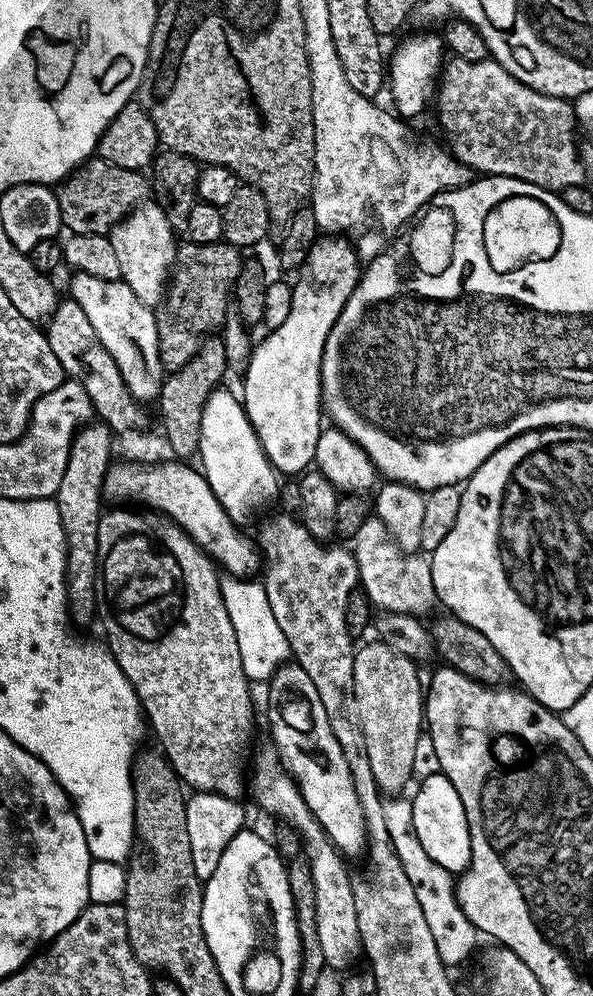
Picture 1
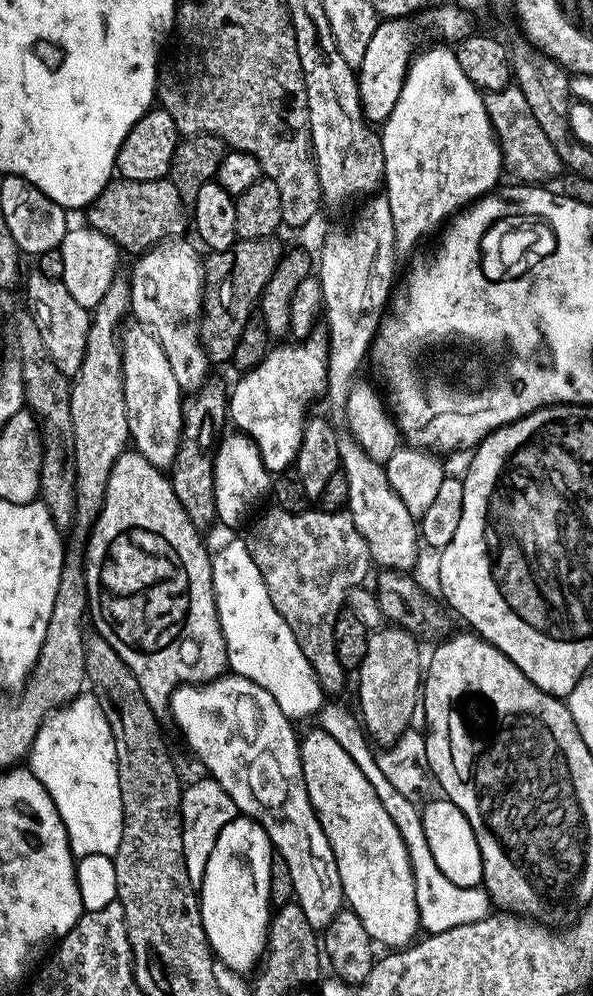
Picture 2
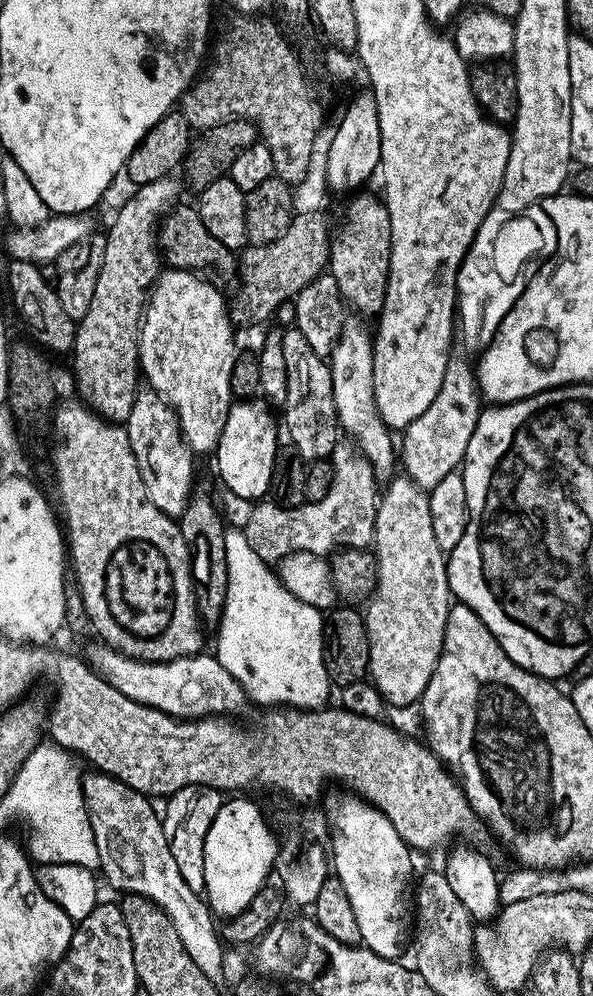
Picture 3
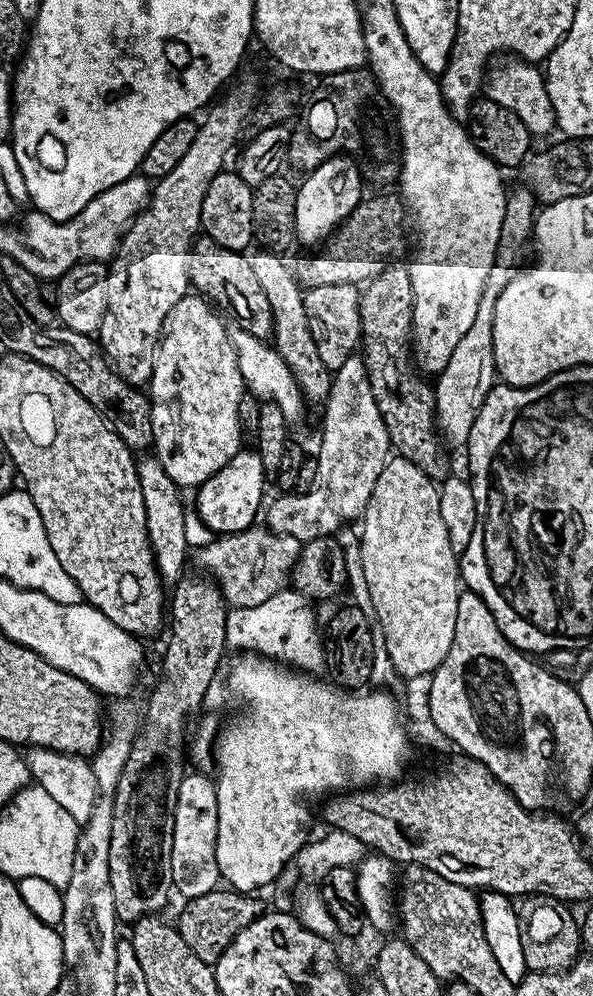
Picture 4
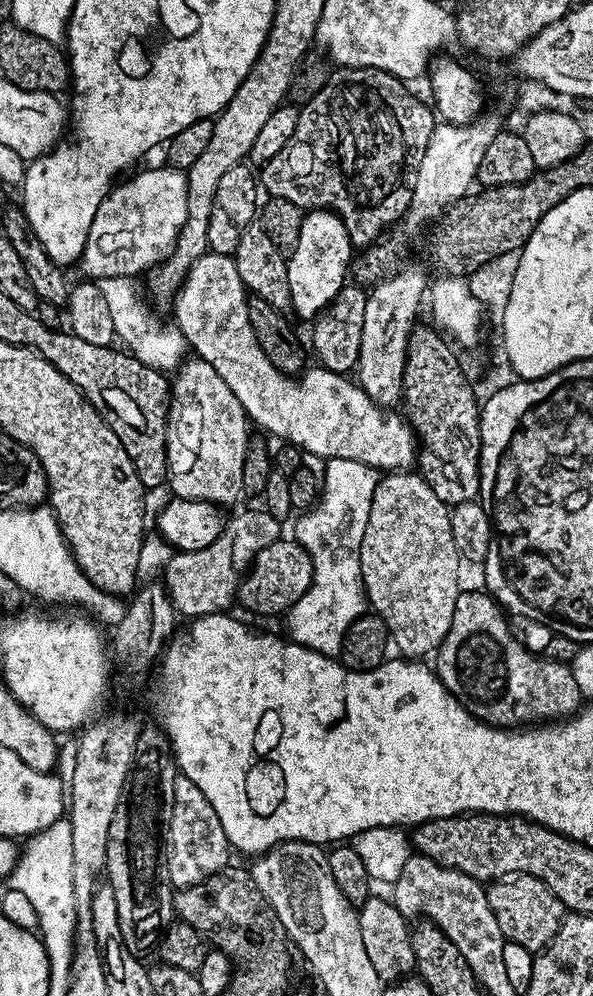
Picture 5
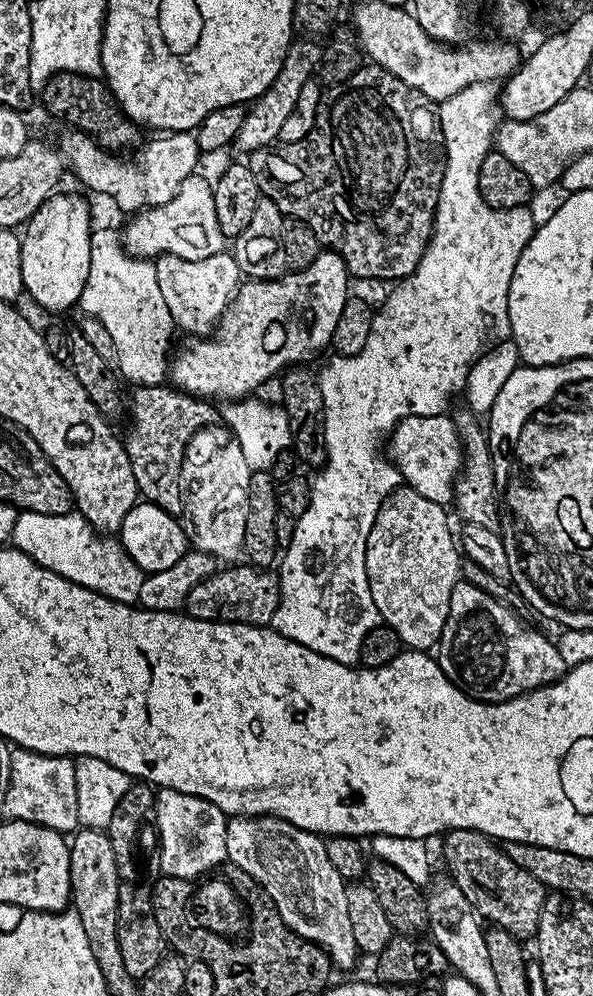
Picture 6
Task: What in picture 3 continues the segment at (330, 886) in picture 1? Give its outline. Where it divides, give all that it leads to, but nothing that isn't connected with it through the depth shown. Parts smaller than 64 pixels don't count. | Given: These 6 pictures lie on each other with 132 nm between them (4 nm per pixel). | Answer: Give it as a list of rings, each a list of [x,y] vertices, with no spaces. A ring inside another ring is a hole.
[[[100,646],[100,649],[96,652],[94,667],[119,692],[126,694],[126,698],[151,708],[157,708],[171,716],[179,716],[182,720],[198,720],[206,716],[236,714],[232,712],[242,711],[244,700],[246,701],[244,688],[234,678],[234,674],[230,674],[230,670],[226,670],[226,666],[222,666],[222,662],[217,660],[215,655],[204,655],[197,654],[195,656],[183,656],[177,660],[157,660],[153,662],[150,660],[135,660],[133,656],[123,656],[114,648]]]

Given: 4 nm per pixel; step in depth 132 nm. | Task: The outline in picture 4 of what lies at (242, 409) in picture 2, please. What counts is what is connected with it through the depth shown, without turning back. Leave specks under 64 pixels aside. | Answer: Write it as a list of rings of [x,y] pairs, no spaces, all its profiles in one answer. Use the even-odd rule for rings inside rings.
[[[241,450],[234,458],[230,458],[230,462],[226,462],[226,466],[222,466],[222,470],[218,470],[218,474],[214,474],[205,484],[195,489],[196,512],[200,515],[201,522],[212,531],[212,534],[244,532],[253,527],[257,523],[256,515],[258,517],[261,515],[262,505],[266,500],[266,497],[264,498],[264,479],[266,479],[266,473],[262,466],[260,453],[255,450],[249,450],[249,452]]]

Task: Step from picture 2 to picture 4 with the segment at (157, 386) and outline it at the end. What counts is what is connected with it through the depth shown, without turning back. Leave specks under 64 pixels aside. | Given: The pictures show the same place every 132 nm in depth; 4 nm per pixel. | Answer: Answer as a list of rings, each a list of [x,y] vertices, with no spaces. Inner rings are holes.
[[[155,458],[141,459],[136,465],[136,473],[146,506],[146,524],[152,557],[156,560],[161,579],[172,586],[183,577],[186,570],[184,559],[188,556],[188,524],[184,521],[184,504],[180,501],[182,492]]]

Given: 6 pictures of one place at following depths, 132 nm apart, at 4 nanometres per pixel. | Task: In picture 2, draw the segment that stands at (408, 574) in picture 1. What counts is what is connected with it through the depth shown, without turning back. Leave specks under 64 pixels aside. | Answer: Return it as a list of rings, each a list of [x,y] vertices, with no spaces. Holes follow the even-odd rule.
[[[344,438],[340,442],[340,466],[349,482],[346,511],[369,546],[373,565],[393,572],[411,573],[422,544],[418,535],[418,520],[410,514],[387,481],[385,465],[370,458],[370,454],[366,454],[366,450],[362,450],[355,440]]]

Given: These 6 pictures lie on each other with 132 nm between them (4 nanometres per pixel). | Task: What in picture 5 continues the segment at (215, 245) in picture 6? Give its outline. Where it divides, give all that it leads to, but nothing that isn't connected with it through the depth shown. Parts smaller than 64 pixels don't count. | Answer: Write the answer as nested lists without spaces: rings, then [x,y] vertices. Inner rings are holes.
[[[148,168],[126,184],[119,184],[109,191],[102,206],[98,206],[98,214],[94,214],[84,253],[78,261],[78,268],[88,275],[85,277],[95,278],[97,281],[115,276],[136,278],[139,277],[139,272],[141,275],[147,273],[149,268],[156,267],[172,252],[172,247],[176,244],[178,234],[188,217],[188,178],[179,168]]]

